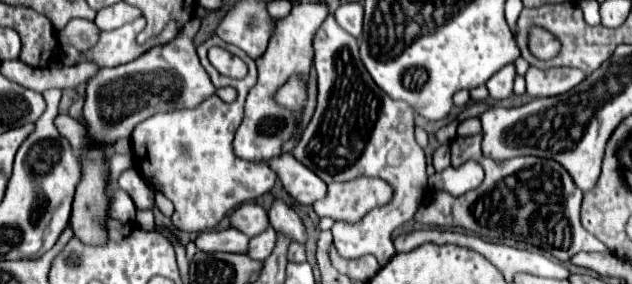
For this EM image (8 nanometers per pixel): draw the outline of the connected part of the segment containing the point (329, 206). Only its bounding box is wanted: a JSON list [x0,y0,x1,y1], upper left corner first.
[312,177,392,223]

